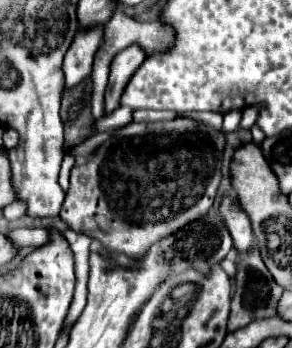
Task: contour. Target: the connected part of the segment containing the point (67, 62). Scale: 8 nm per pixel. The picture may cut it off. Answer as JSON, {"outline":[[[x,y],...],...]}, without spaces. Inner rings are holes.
{"outline":[[[102,25],[92,27],[92,31],[78,31],[78,35],[74,37],[62,65],[68,89],[78,85],[84,77],[92,73],[92,61],[102,43],[102,37],[104,37]]]}

